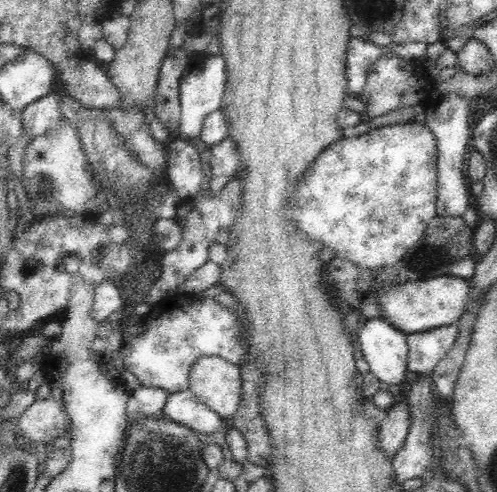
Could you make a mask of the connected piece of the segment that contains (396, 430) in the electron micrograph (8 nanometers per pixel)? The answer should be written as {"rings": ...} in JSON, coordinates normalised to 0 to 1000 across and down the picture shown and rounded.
{"rings":[[[817,807],[791,825],[767,833],[773,846],[761,856],[765,913],[791,927],[819,890],[825,868],[825,841]]]}

